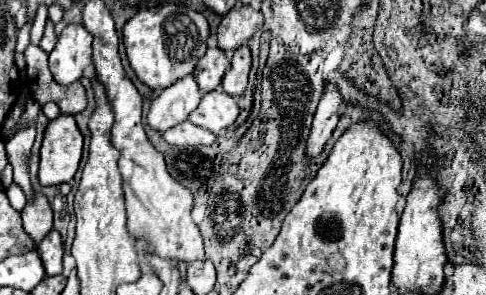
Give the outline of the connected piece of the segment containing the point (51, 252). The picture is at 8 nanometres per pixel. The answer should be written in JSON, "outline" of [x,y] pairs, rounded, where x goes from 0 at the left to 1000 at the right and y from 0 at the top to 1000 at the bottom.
{"outline":[[[105,780],[84,814],[84,827],[76,834],[76,854],[88,881],[97,936],[117,936],[130,922],[130,820],[117,780]]]}

